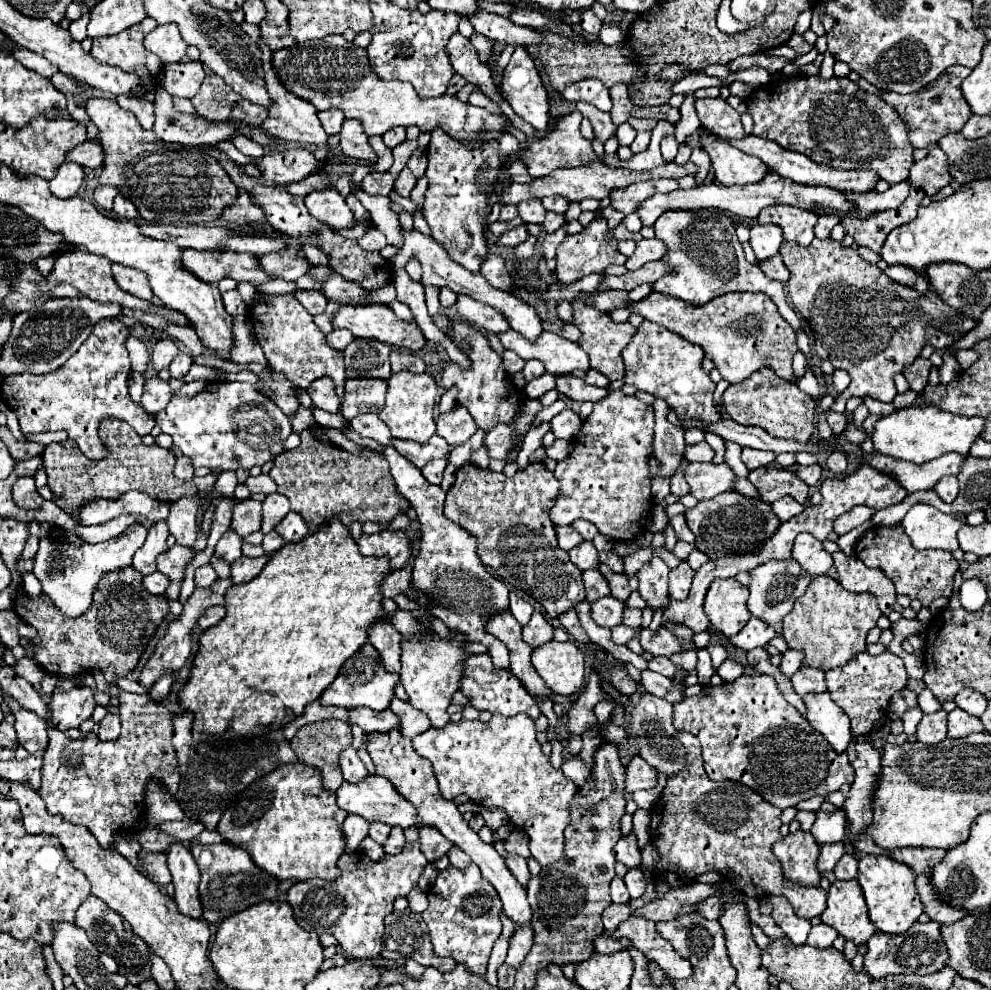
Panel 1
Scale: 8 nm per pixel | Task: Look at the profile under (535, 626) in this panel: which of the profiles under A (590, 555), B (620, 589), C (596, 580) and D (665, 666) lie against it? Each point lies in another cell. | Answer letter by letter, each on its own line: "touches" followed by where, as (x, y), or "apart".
A: apart
B: apart
C: apart
D: apart

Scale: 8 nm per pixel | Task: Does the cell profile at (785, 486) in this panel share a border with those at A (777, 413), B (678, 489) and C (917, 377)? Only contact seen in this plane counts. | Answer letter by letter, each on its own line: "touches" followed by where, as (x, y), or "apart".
A: apart
B: apart
C: apart

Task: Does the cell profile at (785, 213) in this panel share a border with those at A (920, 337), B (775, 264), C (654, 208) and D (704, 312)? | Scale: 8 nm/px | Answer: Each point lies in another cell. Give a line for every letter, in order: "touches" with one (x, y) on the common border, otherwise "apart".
A: touches (799, 243)
B: apart
C: touches (781, 204)
D: apart

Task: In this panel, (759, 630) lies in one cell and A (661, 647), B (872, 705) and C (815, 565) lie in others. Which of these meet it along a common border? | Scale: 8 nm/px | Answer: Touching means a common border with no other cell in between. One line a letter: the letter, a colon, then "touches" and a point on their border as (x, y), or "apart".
A: apart
B: apart
C: apart

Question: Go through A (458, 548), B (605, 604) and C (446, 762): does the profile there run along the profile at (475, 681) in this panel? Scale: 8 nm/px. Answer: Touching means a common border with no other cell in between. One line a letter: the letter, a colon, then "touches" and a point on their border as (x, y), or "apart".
A: touches (493, 665)
B: apart
C: touches (515, 715)

